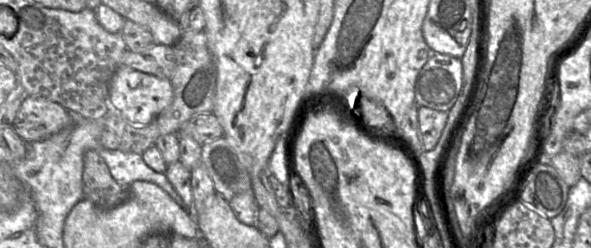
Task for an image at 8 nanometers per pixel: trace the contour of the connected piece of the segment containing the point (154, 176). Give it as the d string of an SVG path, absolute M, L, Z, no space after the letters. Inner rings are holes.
M97 148L94 151L98 150L98 155L104 160L112 177L120 185L129 187L135 181L147 181L156 184L190 215L189 209L169 183L165 173L152 170L144 162L142 154L124 152L119 149L108 150L106 148Z

